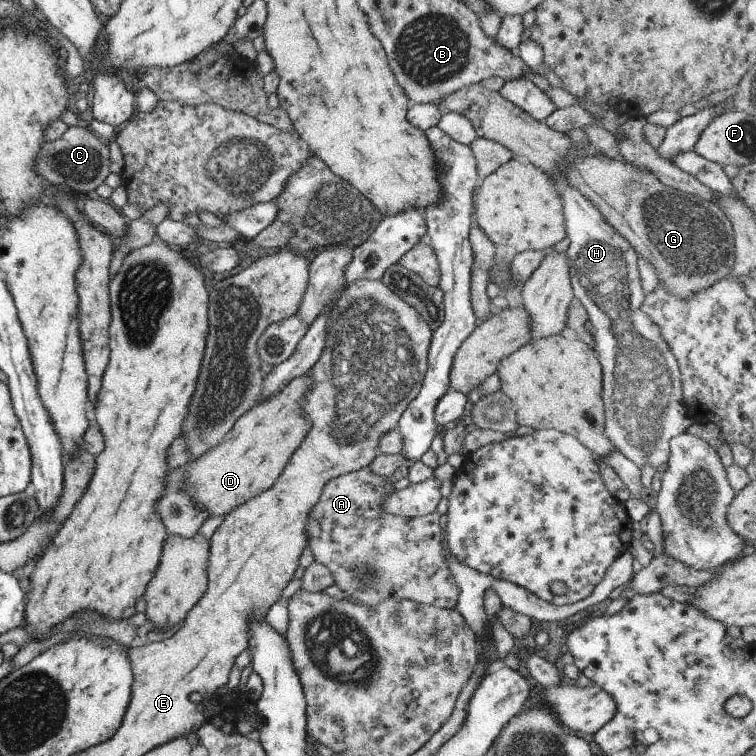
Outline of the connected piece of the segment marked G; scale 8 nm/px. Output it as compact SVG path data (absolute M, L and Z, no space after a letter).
M480 83L459 88L451 94L447 94L443 100L439 100L439 107L443 112L456 112L464 116L471 123L476 138L486 138L505 146L511 152L511 156L524 156L529 164L540 168L550 176L561 174L565 178L567 186L581 192L583 198L589 200L601 212L605 222L619 236L627 240L636 256L651 264L651 268L657 275L658 284L665 289L665 292L687 300L687 298L695 296L699 290L707 290L717 280L731 276L731 266L735 260L733 231L726 216L711 202L700 200L697 195L693 196L669 188L661 184L653 173L627 164L618 158L610 159L599 152L593 156L571 158L569 148L573 142L568 136L555 132L543 122L531 118L512 102L505 100L497 91L483 88Z

